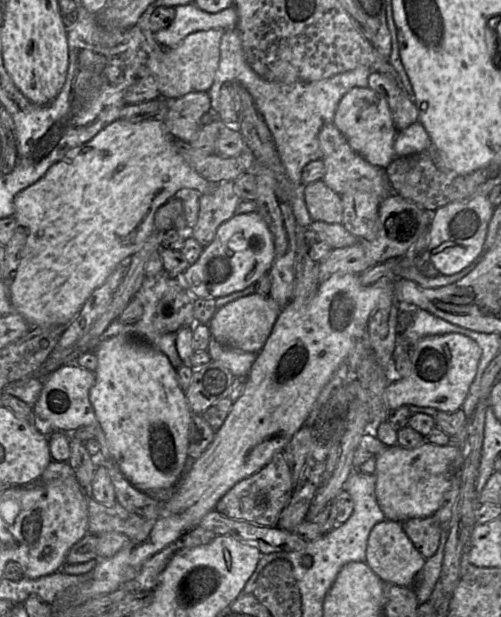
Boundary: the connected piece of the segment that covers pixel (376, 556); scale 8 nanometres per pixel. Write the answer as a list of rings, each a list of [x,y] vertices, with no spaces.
[[[385,519],[372,528],[367,543],[366,564],[384,583],[412,587],[425,561],[405,533],[402,523]]]

